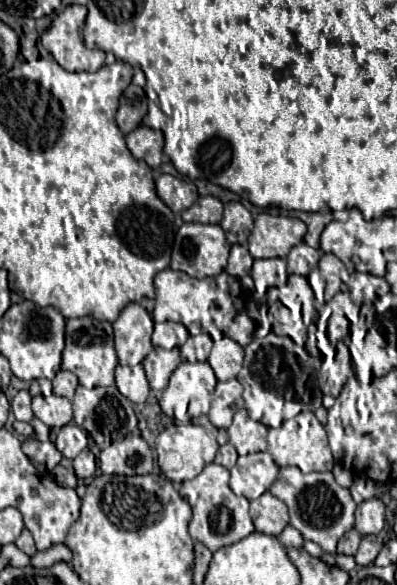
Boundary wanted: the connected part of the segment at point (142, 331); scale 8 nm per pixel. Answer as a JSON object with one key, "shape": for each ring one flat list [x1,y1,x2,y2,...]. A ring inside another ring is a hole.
{"shape":[[129,303,119,319,113,323,115,329,115,351,119,363,127,363,129,367,139,365,151,351,151,333,153,333,153,319,151,315,139,305]]}

